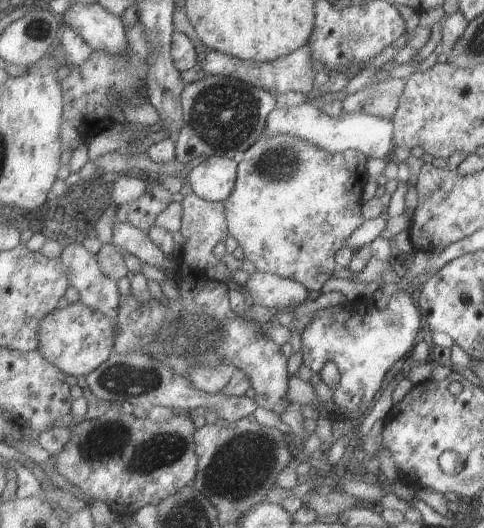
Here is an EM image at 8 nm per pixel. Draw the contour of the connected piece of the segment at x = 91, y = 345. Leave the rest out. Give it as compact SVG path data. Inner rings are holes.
M83 303L62 304L47 314L41 325L38 349L52 364L67 375L87 377L115 352L116 323L112 317Z

